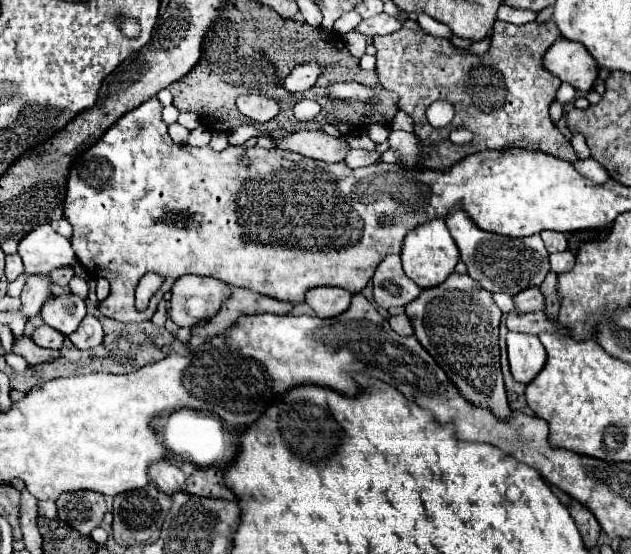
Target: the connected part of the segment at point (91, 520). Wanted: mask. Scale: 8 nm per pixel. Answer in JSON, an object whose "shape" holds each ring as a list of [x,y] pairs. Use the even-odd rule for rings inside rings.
{"shape":[[[70,491],[58,499],[58,517],[82,535],[90,535],[90,531],[102,523],[104,513],[104,495],[94,491]]]}

